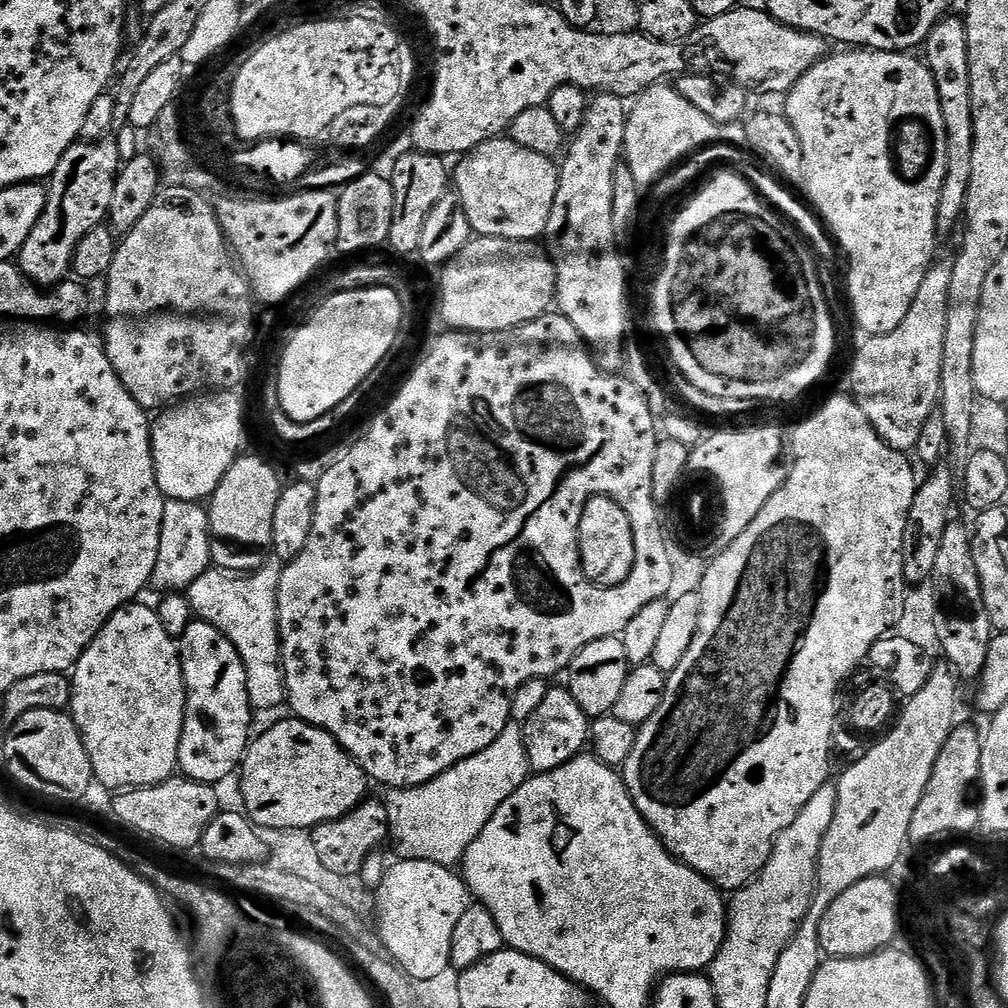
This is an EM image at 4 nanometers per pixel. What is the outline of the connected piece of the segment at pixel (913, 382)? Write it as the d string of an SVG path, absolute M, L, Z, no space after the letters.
M933 263L932 267L925 271L922 282L916 285L916 293L914 294L914 298L908 302L906 314L900 317L898 330L869 335L867 339L865 339L868 341L857 350L856 357L852 360L852 369L848 372L848 384L852 387L852 389L850 389L852 399L856 401L857 406L862 410L862 414L866 414L870 426L874 426L874 430L882 438L882 442L886 442L896 452L908 454L915 449L916 443L918 442L918 434L922 434L922 426L926 422L926 418L930 418L930 414L937 411L938 408L938 401L940 398L940 379L942 378L942 345L944 335L946 335L946 302L948 301L948 295L950 294L951 269L951 263Z

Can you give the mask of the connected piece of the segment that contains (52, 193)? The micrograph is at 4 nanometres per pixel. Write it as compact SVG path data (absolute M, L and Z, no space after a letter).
M112 138L95 142L77 142L68 147L66 154L62 154L58 166L46 184L48 197L46 206L42 210L42 218L38 218L38 222L34 222L34 230L30 230L26 242L18 253L18 263L20 269L26 274L26 278L30 278L42 288L55 288L63 280L69 279L74 250L78 250L78 242L82 242L82 238L86 238L86 234L90 234L90 230L94 230L94 226L105 223L108 219L110 198L114 195L116 174L121 167L118 146L115 139Z

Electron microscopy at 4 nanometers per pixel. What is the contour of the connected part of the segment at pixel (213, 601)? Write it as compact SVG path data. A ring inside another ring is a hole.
M269 558L261 568L247 574L225 572L209 567L186 589L193 617L213 624L230 642L246 666L246 686L253 709L276 708L286 700L284 666L280 658L280 627L278 626L278 586L281 561Z

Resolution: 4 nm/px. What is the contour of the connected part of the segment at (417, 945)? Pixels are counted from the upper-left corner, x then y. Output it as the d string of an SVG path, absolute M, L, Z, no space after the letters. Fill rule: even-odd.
M402 858L397 861L387 867L382 884L372 896L376 908L376 924L374 923L376 936L386 948L385 953L412 982L431 979L450 966L452 932L462 914L471 907L472 895L463 877L452 868L425 860Z

